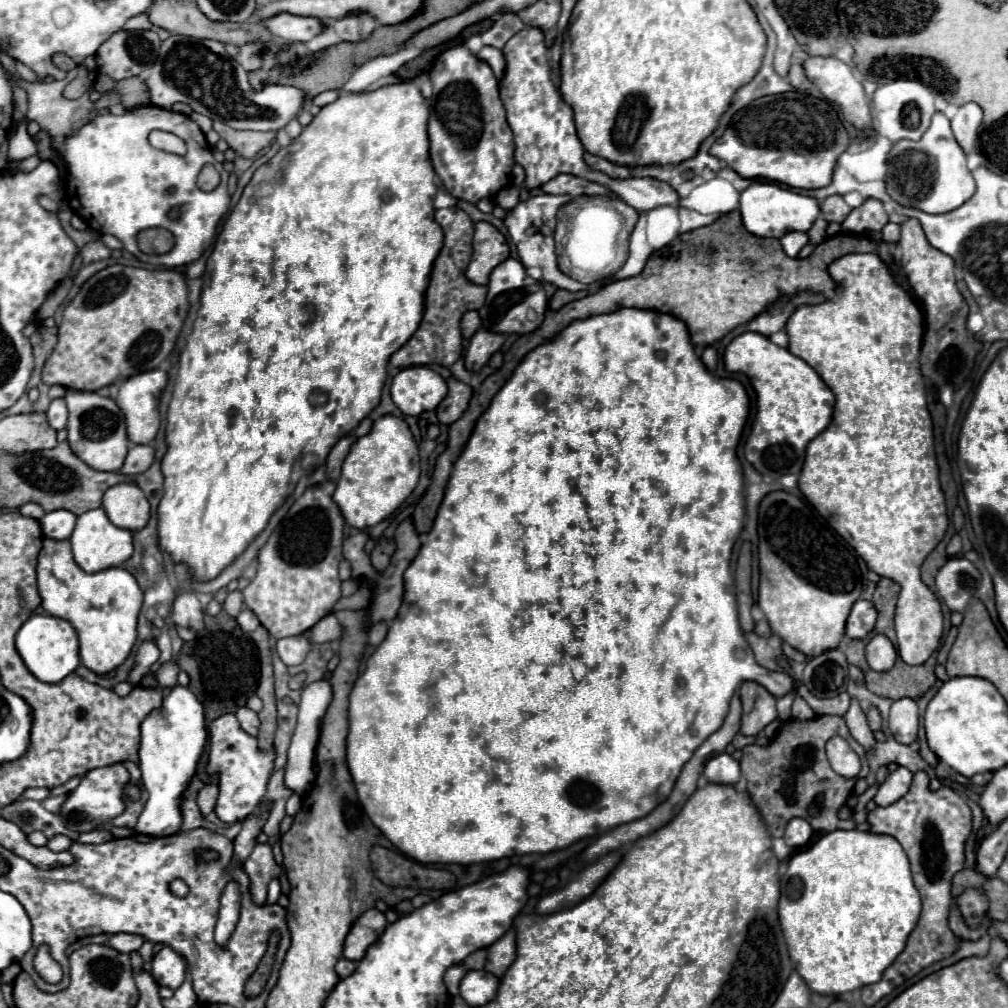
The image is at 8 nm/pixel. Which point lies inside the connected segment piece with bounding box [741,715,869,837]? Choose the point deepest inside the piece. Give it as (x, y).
(791, 777)

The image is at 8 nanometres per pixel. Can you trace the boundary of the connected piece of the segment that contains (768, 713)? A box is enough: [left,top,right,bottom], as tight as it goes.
[739,681,777,735]

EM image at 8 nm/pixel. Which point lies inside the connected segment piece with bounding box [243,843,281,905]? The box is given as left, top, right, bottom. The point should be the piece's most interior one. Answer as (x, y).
(261, 867)

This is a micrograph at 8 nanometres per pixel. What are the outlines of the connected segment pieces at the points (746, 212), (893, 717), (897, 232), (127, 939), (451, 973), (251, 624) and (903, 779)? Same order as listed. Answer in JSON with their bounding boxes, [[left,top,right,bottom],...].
[[739,183,819,237],[889,697,919,745],[881,223,901,243],[109,933,143,953],[445,965,467,995],[237,611,259,633],[875,767,913,807]]

